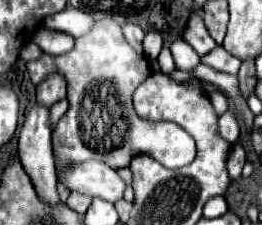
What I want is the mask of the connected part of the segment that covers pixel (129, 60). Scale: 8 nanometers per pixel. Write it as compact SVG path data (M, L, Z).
M101 19L95 23L93 31L79 37L75 41L75 47L59 57L51 57L51 55L41 55L35 61L27 63L29 75L33 85L39 85L41 81L45 81L45 77L49 73L61 73L67 81L67 101L69 101L69 109L67 113L61 117L61 121L57 123L57 129L53 131L53 153L57 155L57 159L65 161L65 163L79 163L79 161L87 161L87 159L99 159L105 161L109 167L129 167L129 161L137 155L137 153L147 153L153 159L157 159L161 165L177 169L183 165L189 165L195 157L195 141L191 139L191 135L181 129L175 123L149 123L137 117L135 109L133 109L133 91L143 83L143 79L147 79L151 75L151 65L147 61L147 57L135 53L131 49L131 45L127 45L121 27L111 21L111 19Z

